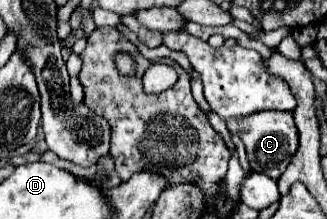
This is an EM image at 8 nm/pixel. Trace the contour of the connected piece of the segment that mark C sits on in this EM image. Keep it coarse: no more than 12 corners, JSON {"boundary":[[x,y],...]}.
{"boundary":[[288,111],[228,119],[252,171],[278,179],[298,149]]}

